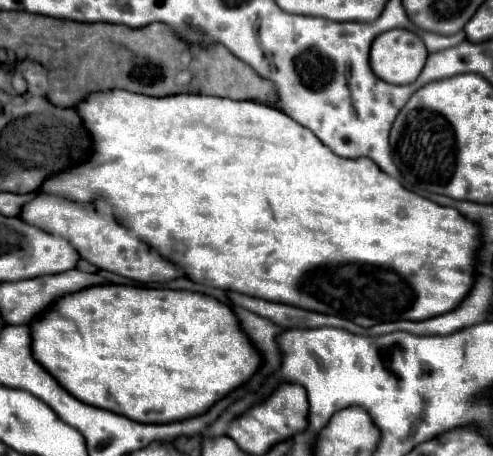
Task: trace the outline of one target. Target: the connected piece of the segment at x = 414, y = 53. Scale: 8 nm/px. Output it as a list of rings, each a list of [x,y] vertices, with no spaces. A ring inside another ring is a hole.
[[[388,30],[372,42],[372,72],[390,84],[410,84],[418,78],[428,58],[424,42],[410,30]]]

